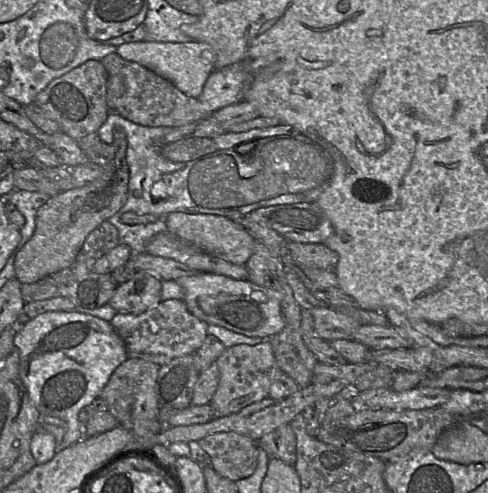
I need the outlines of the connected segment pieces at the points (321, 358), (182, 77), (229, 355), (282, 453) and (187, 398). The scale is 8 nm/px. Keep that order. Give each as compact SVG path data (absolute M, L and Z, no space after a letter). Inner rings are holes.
M311 309L301 310L300 333L305 346L314 354L318 363L334 366L347 363L344 357L331 346L330 342L317 335Z
M130 42L119 46L117 53L123 59L136 62L155 72L193 98L201 95L208 77L215 70L216 54L205 42Z
M269 340L256 345L238 344L228 347L215 363L219 370L219 382L209 403L214 410L215 418L231 415L268 397L272 383L284 374L276 362Z
M289 424L282 425L262 436L258 445L269 458L277 458L288 465L295 465L296 437Z
M193 354L174 358L160 366L156 380L156 395L160 407L181 410L191 405L199 375Z

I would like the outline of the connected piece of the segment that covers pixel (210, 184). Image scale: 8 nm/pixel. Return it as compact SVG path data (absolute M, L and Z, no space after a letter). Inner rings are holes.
M110 111L106 121L97 132L101 141L112 144L113 130L118 126L122 127L127 135L126 158L130 170L129 191L125 205L108 220L117 228L120 244L128 245L132 254L146 253L146 245L151 238L157 234L168 232L164 218L173 212L217 214L227 217L229 213L239 212L245 215L258 208L279 204L312 203L325 191L333 176L333 163L327 152L318 142L301 132L258 137L241 143L234 148L219 149L191 161L172 162L160 153L163 147L163 138L172 129L171 127L143 126ZM159 181L166 185L167 198L154 198L152 195L152 188ZM130 211L139 216L154 214L159 219L156 222L147 224L124 224L122 216Z

